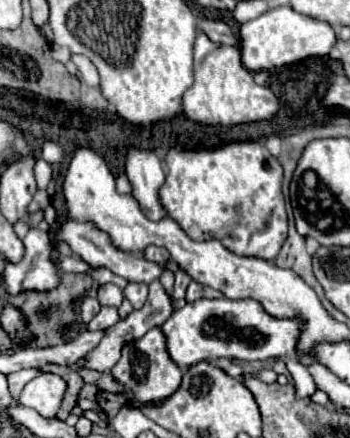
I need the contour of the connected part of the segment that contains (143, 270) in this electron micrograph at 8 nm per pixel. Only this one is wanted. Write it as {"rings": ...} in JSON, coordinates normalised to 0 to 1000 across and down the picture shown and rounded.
{"rings":[[[194,502],[183,511],[171,511],[160,539],[171,548],[183,548],[206,575],[217,575],[234,594],[246,594],[257,607],[269,612],[309,612],[314,621],[360,635],[366,644],[417,644],[429,648],[434,639],[446,639],[469,612],[486,612],[486,616],[503,616],[503,603],[474,603],[474,607],[451,607],[440,598],[423,598],[417,589],[389,589],[383,580],[366,580],[366,575],[349,575],[343,566],[331,566],[314,548],[314,539],[303,530],[291,530],[286,521],[274,521],[269,507],[223,507],[223,502]]]}

